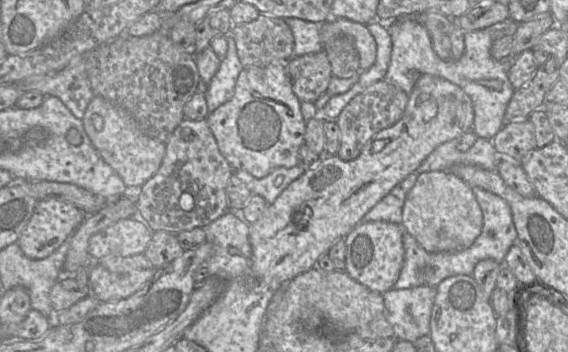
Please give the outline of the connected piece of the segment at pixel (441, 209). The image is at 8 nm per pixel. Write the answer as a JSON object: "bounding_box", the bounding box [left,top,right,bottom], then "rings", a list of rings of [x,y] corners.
{"bounding_box":[401,171,483,253],"rings":[[[451,171],[422,173],[406,195],[401,227],[430,253],[460,252],[480,235],[483,214],[472,188]]]}

